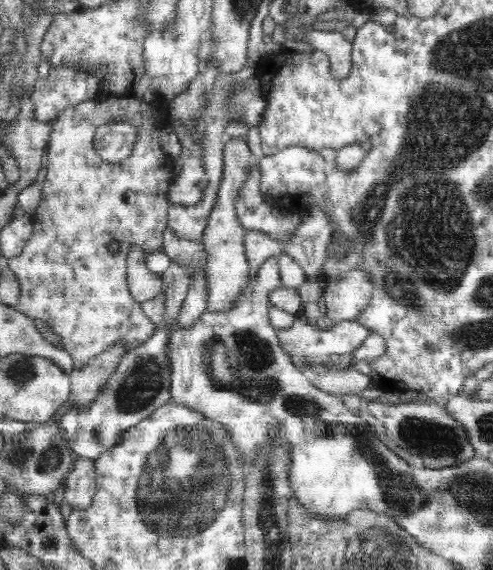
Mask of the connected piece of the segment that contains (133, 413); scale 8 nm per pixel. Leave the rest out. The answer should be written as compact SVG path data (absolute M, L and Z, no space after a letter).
M160 325L154 335L147 339L140 347L134 347L126 351L120 358L119 365L116 367L112 376L106 381L106 385L102 387L98 397L86 405L86 407L72 407L70 411L65 413L60 421L62 429L66 431L68 437L67 445L73 451L74 455L84 459L98 459L104 452L118 445L118 441L128 429L138 425L140 421L148 419L156 409L160 409L166 403L172 401L170 395L171 377L170 364L167 356L167 339L169 338L169 329Z

